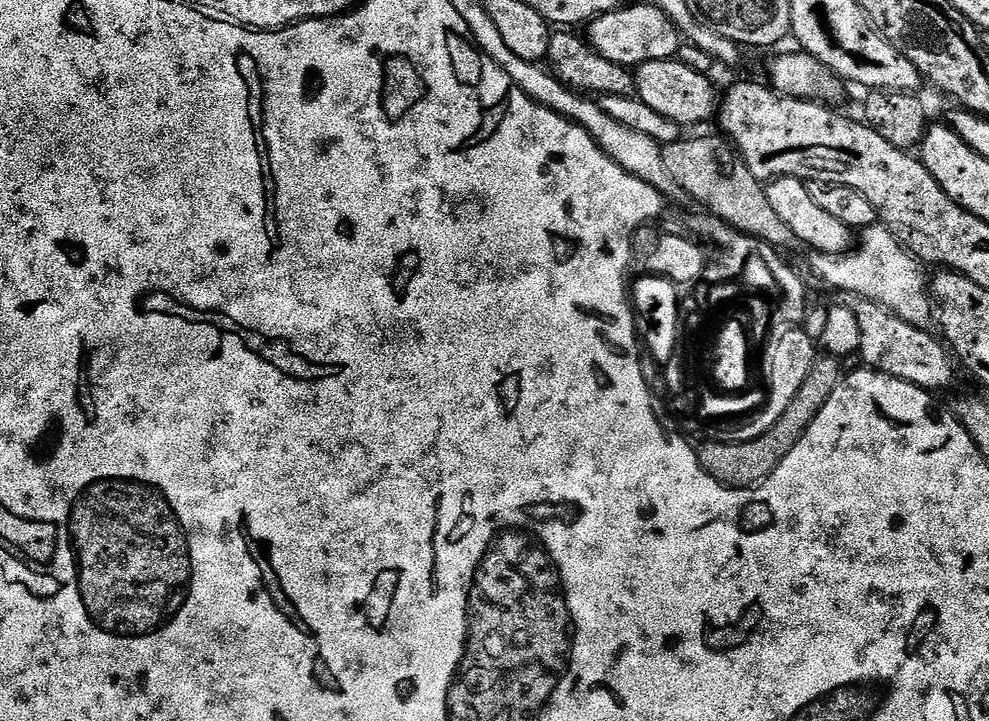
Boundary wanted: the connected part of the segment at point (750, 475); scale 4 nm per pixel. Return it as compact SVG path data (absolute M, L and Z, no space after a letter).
M829 354L817 355L811 364L811 368L794 400L790 402L784 414L778 418L778 422L768 431L762 433L756 439L734 444L720 443L714 440L703 439L696 448L696 457L699 464L713 478L722 481L729 486L752 486L760 483L777 467L786 453L800 440L805 430L812 424L814 417L821 412L822 406L829 400L830 394L839 384L842 376L840 372L841 361Z

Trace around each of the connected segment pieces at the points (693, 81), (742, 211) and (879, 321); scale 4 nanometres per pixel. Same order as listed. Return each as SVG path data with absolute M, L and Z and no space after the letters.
M677 58L668 60L648 60L639 65L634 72L636 78L635 95L650 110L658 110L666 118L670 118L675 124L687 126L687 124L700 124L708 119L718 108L718 92L708 81L705 73L691 69Z
M723 135L716 136L692 136L672 140L669 144L662 147L662 162L666 165L666 174L672 180L673 185L677 189L681 188L686 195L692 200L697 200L701 204L699 206L705 213L712 213L720 220L724 220L734 230L745 232L745 237L756 237L763 240L765 245L771 246L774 250L783 250L785 253L792 252L795 248L799 249L801 243L790 230L786 222L782 220L781 215L777 213L767 198L765 185L758 178L754 178L754 174L750 174L750 170L744 165L740 158L740 153Z
M841 292L838 304L850 310L858 322L860 335L859 358L867 367L885 372L894 378L902 378L906 382L916 384L920 388L937 390L948 387L955 378L957 365L954 356L946 347L939 335L931 336L928 328L919 328L902 318L898 318L890 310L862 298L858 294Z

